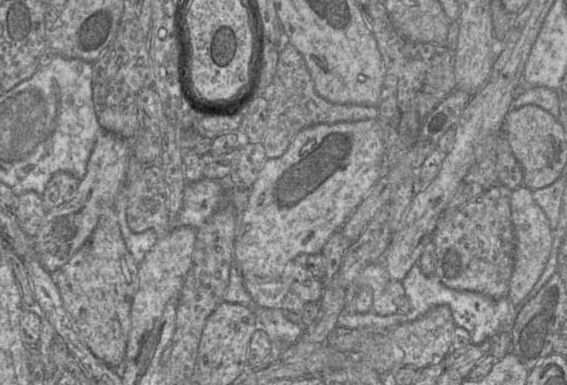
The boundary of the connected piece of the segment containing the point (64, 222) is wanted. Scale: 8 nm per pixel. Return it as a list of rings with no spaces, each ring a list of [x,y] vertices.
[[[102,132],[96,139],[87,162],[86,174],[72,198],[62,205],[46,212],[40,228],[33,238],[34,249],[42,266],[56,274],[73,254],[92,235],[103,212],[114,207],[114,202],[126,180],[130,145],[112,133]]]

